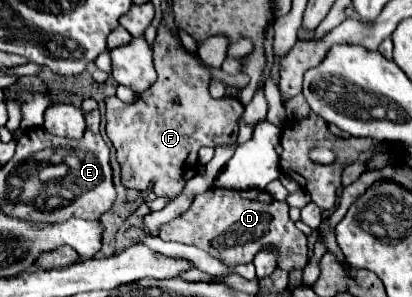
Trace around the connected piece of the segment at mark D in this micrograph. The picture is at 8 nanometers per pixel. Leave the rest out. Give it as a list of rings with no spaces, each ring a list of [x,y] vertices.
[[[210,188],[194,198],[192,206],[170,224],[162,226],[160,238],[168,242],[182,242],[202,248],[224,266],[234,268],[238,264],[252,262],[258,248],[274,244],[280,250],[278,268],[292,272],[306,268],[308,264],[308,238],[288,218],[288,204],[274,200],[266,190],[228,190]]]

